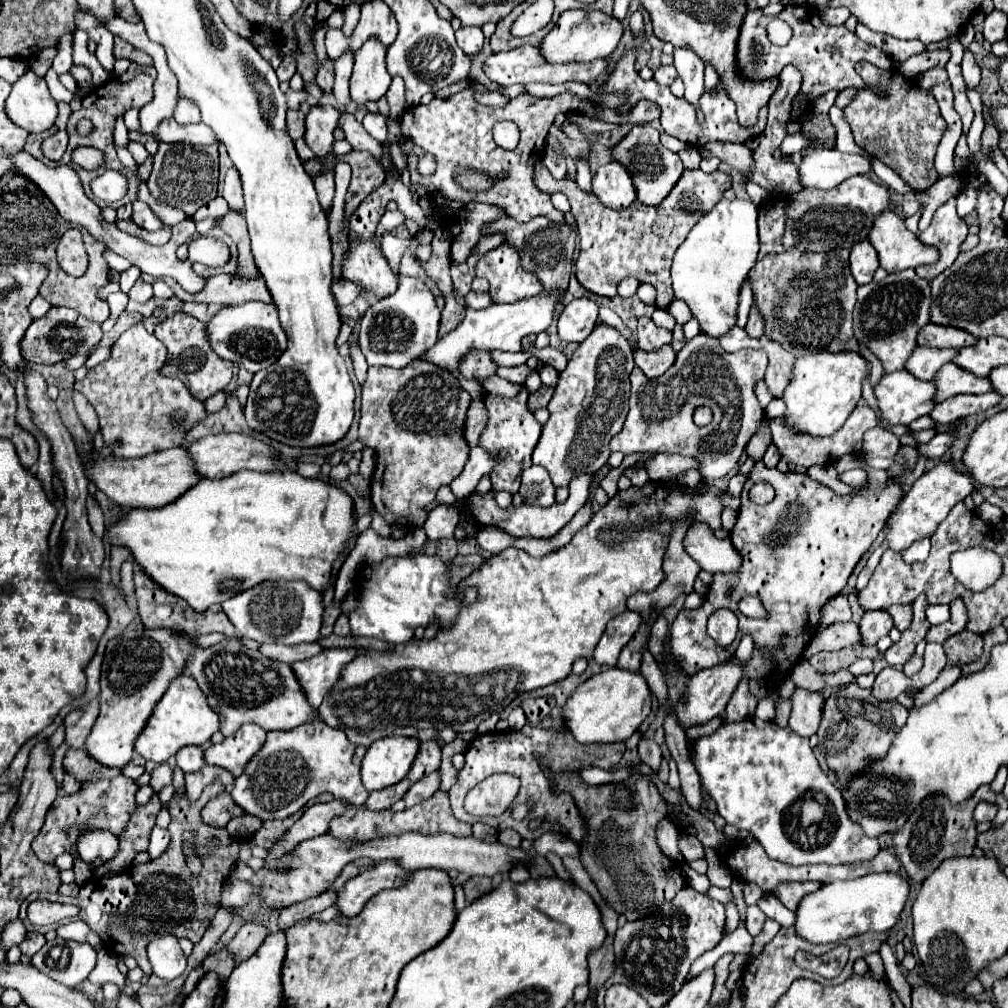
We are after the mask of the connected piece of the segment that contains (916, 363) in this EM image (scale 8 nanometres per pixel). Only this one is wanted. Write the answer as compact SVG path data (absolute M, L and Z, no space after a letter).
M916 347L916 351L906 359L904 369L920 381L930 381L944 363L954 359L954 355L956 355L956 349Z

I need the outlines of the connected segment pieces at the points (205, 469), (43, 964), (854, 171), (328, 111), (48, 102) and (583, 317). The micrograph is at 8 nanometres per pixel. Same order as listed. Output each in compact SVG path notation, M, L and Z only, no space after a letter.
M220 433L220 435L208 435L202 437L194 443L190 443L186 447L188 457L194 463L194 471L200 477L206 479L222 479L226 475L232 475L236 471L242 469L250 469L250 471L272 471L274 465L278 461L274 461L270 457L270 447L258 439L254 439L252 435L244 435L244 433Z
M56 937L54 941L48 941L30 961L50 979L66 987L76 987L94 969L96 951L88 943Z
M814 149L806 155L802 155L802 163L798 165L800 185L802 187L816 187L816 189L830 189L838 183L846 181L852 175L864 175L870 171L870 159L862 155L848 155L840 153L838 149Z
M314 107L310 109L310 113L306 115L306 143L308 147L316 153L316 161L326 163L326 157L332 153L332 143L334 143L334 129L338 125L338 117L340 113L330 107Z
M28 69L14 85L6 99L8 117L28 133L42 133L56 121L56 101L42 77Z
M574 299L558 319L558 335L562 341L582 343L598 323L598 305L592 299Z

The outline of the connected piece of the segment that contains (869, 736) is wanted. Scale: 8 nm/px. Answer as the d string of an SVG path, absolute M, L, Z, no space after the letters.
M848 683L826 699L824 719L818 729L818 749L826 757L828 765L836 771L838 785L846 783L850 775L856 775L870 759L886 755L896 731L906 723L908 709L898 701L878 701L870 689L862 689L858 683Z

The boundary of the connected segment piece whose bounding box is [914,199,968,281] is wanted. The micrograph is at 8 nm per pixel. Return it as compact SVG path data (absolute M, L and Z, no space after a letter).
M950 199L942 207L938 207L928 229L920 233L920 241L924 245L936 247L940 251L940 257L936 263L916 267L914 271L918 273L918 277L932 281L936 275L948 269L956 261L960 253L960 245L966 239L966 235L968 235L968 227L956 213L956 199Z

